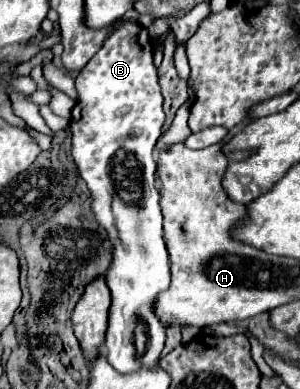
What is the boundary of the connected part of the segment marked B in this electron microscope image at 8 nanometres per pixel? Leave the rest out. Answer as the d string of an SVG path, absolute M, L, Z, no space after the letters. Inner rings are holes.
M121 23L115 33L109 35L101 51L85 65L77 75L79 103L73 107L71 119L71 155L79 165L81 177L85 179L93 195L93 213L101 227L107 229L113 243L113 263L107 275L107 287L111 289L111 309L109 309L109 329L107 329L107 361L119 373L135 373L141 367L155 369L159 365L159 355L165 343L165 327L153 315L153 299L159 291L169 287L169 255L163 241L163 215L159 207L159 191L155 187L153 149L161 137L161 127L165 121L163 95L157 83L157 69L153 65L153 43L147 31L137 31L133 23ZM123 187L141 187L141 197L133 201L125 197Z

